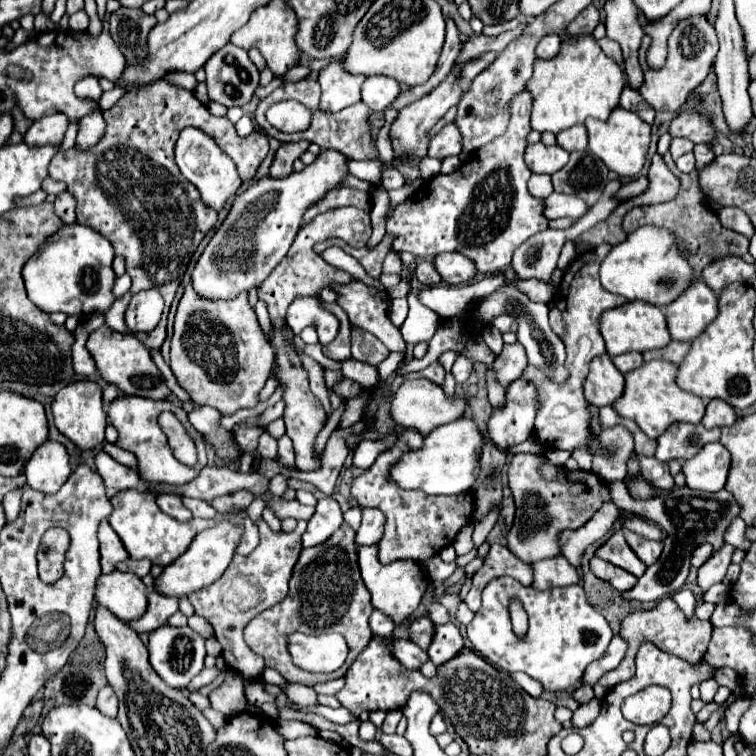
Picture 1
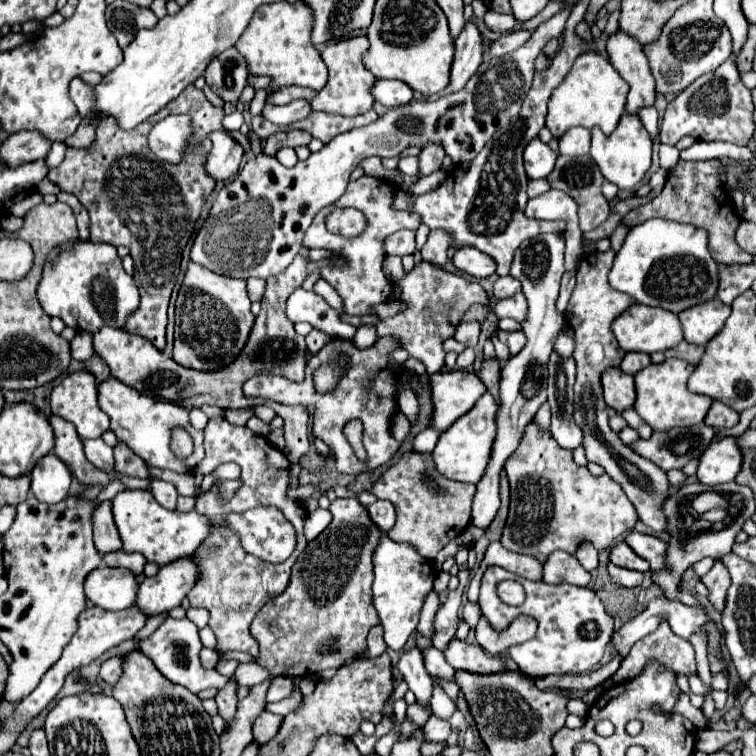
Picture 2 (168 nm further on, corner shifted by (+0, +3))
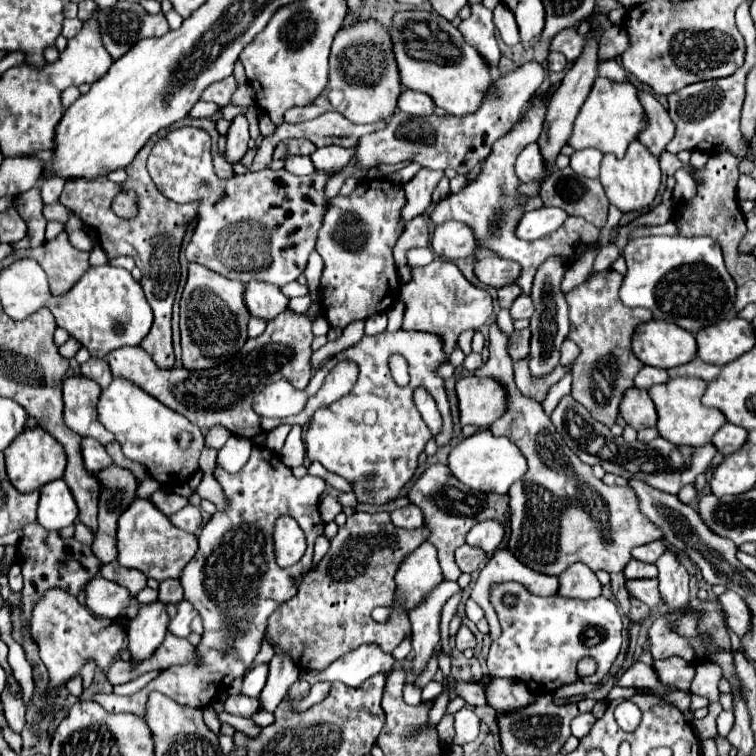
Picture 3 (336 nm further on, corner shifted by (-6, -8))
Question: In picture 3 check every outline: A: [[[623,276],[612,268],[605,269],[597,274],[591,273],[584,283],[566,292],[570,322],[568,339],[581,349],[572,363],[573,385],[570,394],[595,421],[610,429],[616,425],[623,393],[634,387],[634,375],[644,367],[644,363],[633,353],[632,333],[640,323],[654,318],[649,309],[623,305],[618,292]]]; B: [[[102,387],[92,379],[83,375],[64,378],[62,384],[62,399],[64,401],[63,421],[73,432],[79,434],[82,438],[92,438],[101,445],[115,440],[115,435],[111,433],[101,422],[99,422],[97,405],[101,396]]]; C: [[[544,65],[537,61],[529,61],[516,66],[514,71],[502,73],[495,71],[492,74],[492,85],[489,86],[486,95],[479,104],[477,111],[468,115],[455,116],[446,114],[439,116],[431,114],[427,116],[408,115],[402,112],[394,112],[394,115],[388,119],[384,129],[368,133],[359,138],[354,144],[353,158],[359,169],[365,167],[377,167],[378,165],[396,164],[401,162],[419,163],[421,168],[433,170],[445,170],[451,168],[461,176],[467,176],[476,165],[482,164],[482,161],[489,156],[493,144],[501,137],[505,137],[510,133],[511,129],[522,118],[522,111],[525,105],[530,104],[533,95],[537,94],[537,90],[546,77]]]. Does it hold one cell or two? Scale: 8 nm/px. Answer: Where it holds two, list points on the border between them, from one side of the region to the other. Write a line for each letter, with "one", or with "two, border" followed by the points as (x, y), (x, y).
A: one
B: one
C: one

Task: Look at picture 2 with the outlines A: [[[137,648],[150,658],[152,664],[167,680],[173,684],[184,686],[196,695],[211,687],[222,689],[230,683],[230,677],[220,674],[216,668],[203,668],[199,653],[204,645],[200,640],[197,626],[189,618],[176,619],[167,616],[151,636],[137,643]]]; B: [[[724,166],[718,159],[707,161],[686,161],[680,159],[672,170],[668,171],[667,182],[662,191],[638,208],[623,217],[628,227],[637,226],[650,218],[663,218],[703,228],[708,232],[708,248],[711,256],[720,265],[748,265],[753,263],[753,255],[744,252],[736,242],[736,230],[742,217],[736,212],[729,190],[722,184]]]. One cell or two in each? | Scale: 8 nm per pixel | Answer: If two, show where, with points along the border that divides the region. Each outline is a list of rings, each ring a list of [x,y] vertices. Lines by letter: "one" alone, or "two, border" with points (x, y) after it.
A: one
B: one

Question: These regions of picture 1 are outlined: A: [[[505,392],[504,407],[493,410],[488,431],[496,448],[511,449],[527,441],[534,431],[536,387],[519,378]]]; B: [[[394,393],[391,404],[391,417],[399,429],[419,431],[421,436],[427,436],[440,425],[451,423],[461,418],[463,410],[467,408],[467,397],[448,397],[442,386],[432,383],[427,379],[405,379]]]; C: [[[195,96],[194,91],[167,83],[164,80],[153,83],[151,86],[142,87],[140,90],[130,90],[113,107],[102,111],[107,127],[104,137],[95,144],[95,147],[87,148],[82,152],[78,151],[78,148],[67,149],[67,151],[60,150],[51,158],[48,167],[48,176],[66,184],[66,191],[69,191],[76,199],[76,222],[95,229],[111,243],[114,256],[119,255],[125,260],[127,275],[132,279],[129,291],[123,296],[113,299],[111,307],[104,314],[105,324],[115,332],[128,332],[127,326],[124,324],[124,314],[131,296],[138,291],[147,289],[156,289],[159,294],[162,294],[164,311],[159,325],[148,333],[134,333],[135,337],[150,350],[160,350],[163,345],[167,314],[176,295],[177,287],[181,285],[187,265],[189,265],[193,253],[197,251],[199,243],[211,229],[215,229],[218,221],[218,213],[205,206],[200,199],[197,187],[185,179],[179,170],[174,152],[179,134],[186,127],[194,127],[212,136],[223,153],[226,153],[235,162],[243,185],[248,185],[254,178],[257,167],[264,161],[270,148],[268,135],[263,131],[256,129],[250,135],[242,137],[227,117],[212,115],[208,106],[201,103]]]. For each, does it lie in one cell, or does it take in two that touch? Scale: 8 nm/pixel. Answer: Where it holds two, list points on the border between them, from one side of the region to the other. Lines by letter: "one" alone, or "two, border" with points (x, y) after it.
A: one
B: one
C: one

